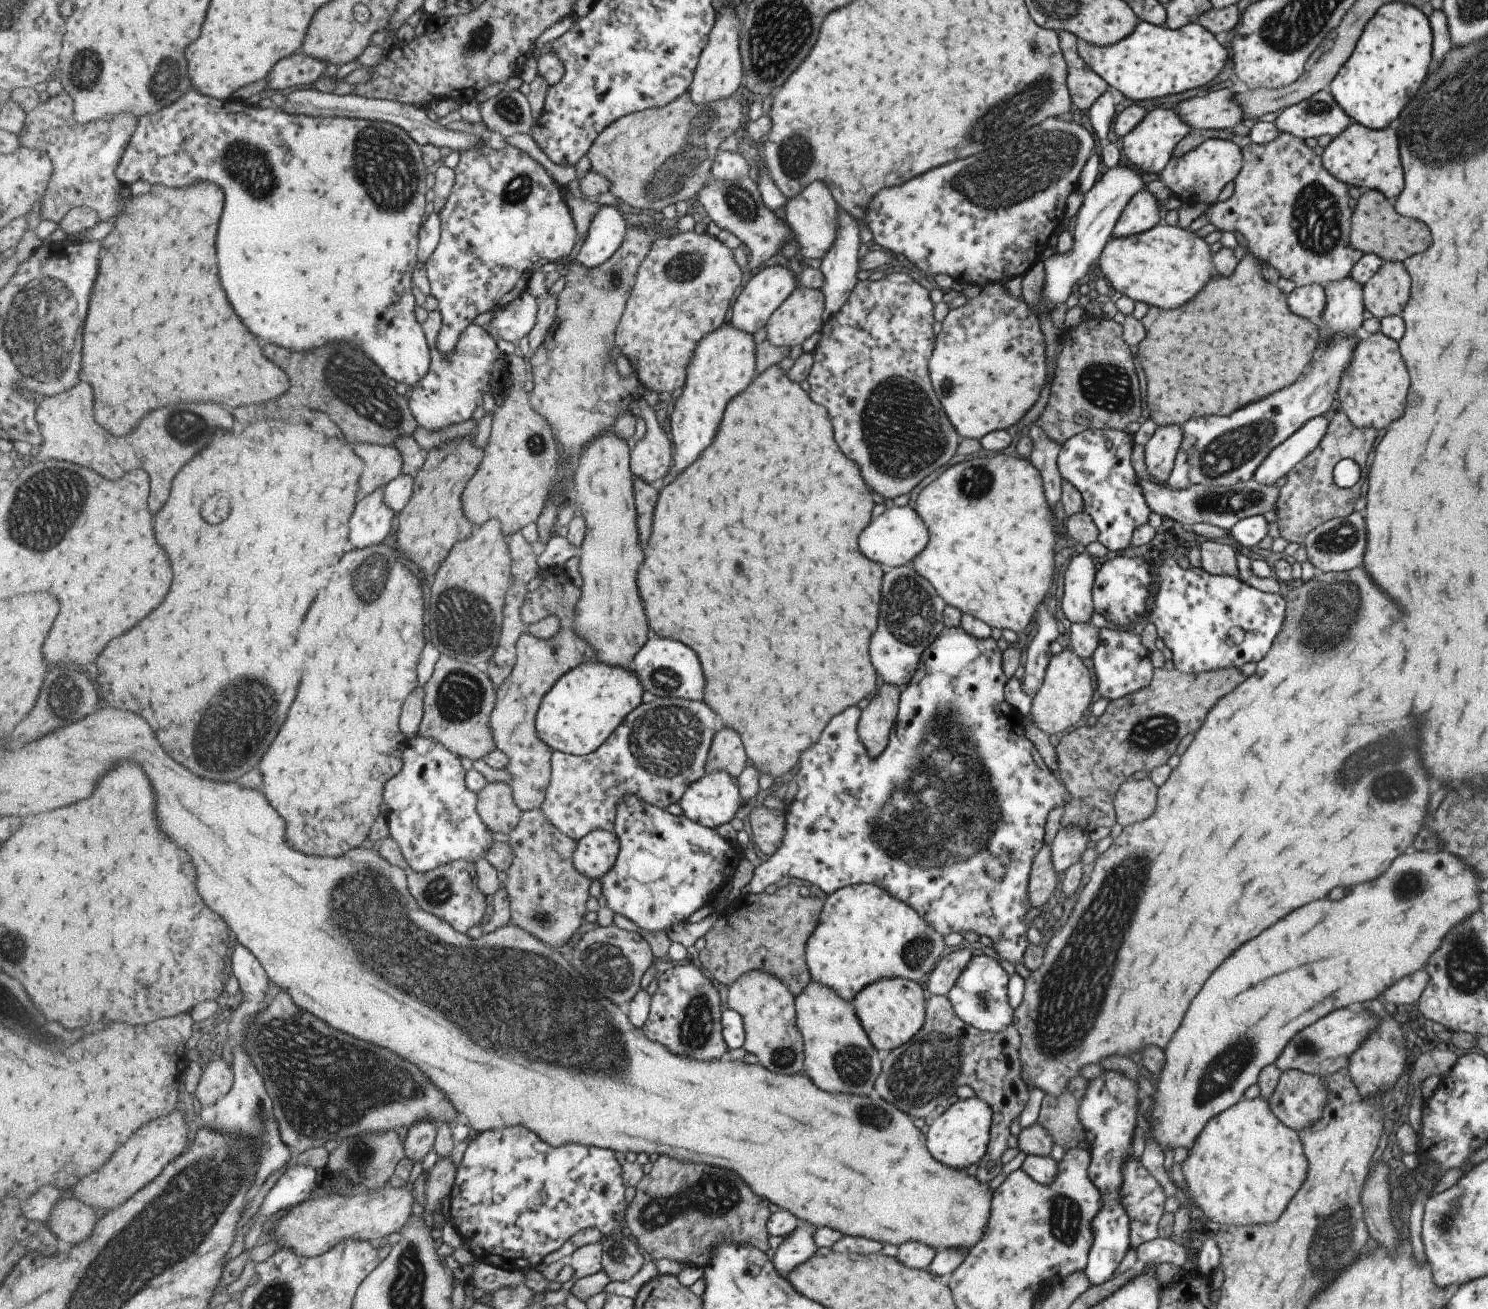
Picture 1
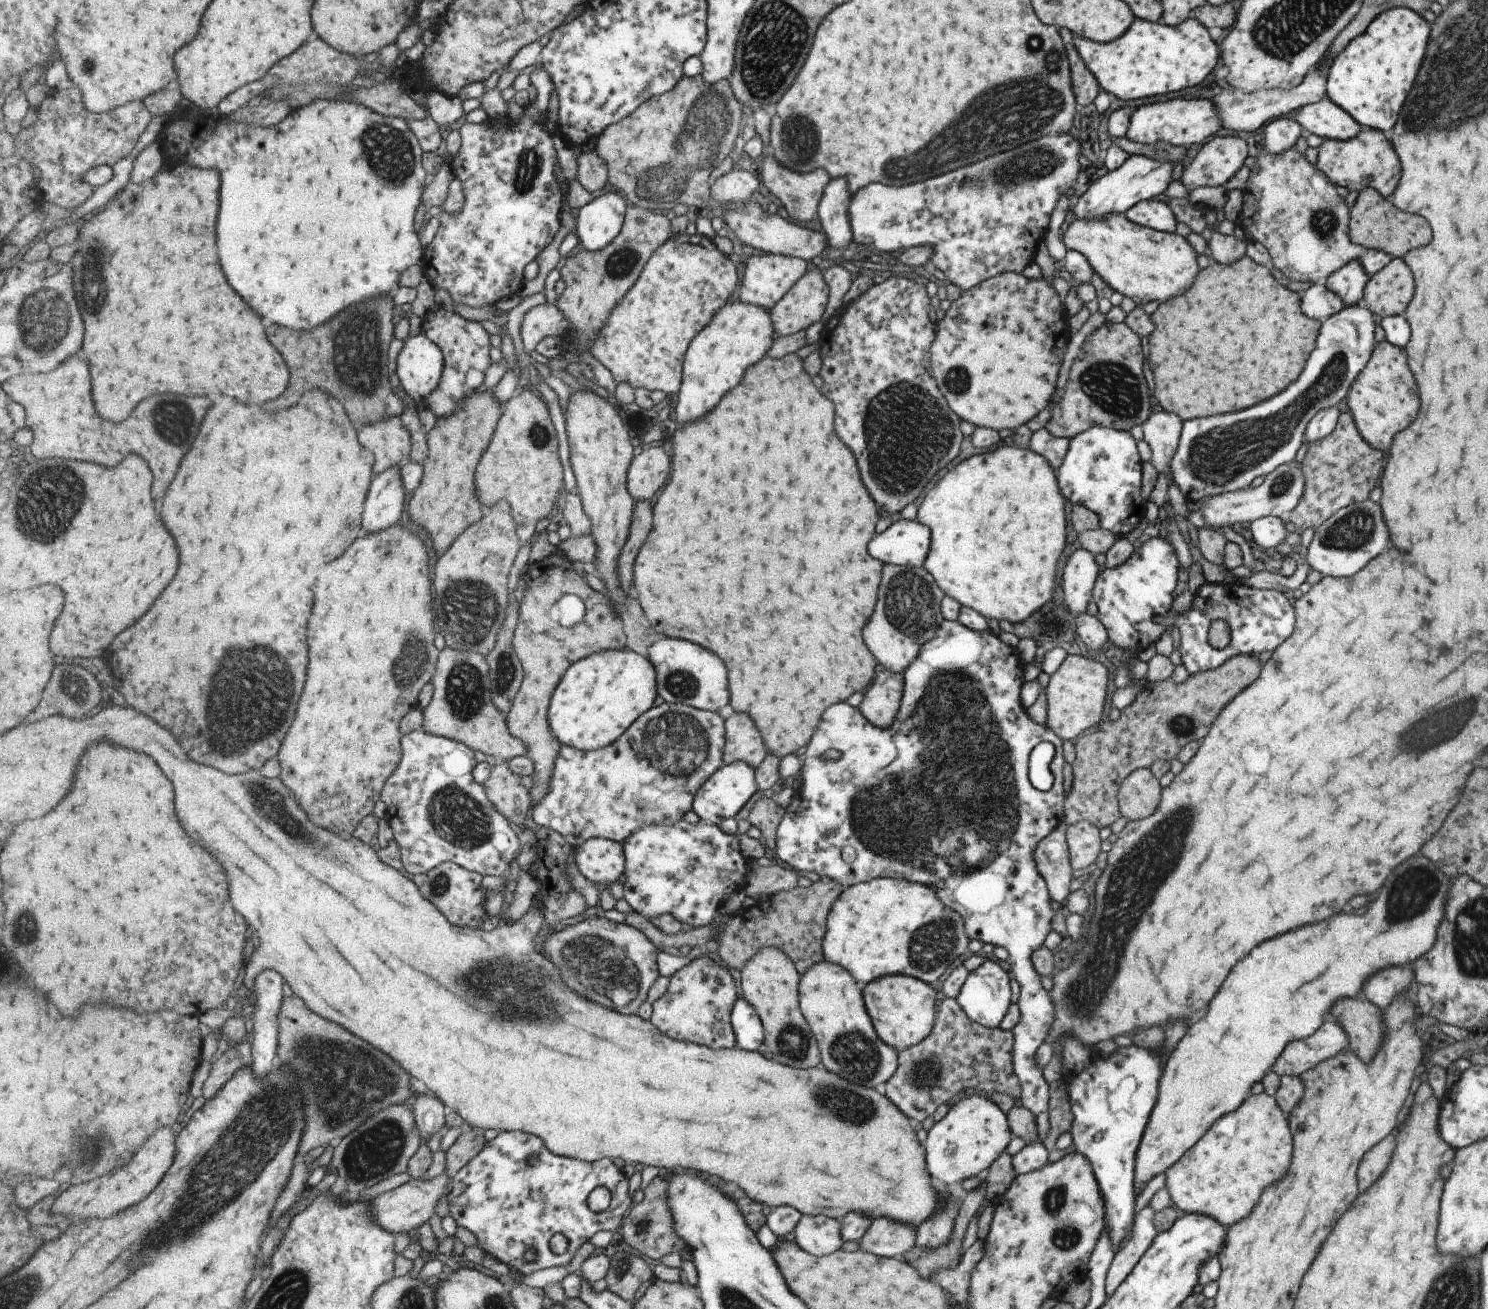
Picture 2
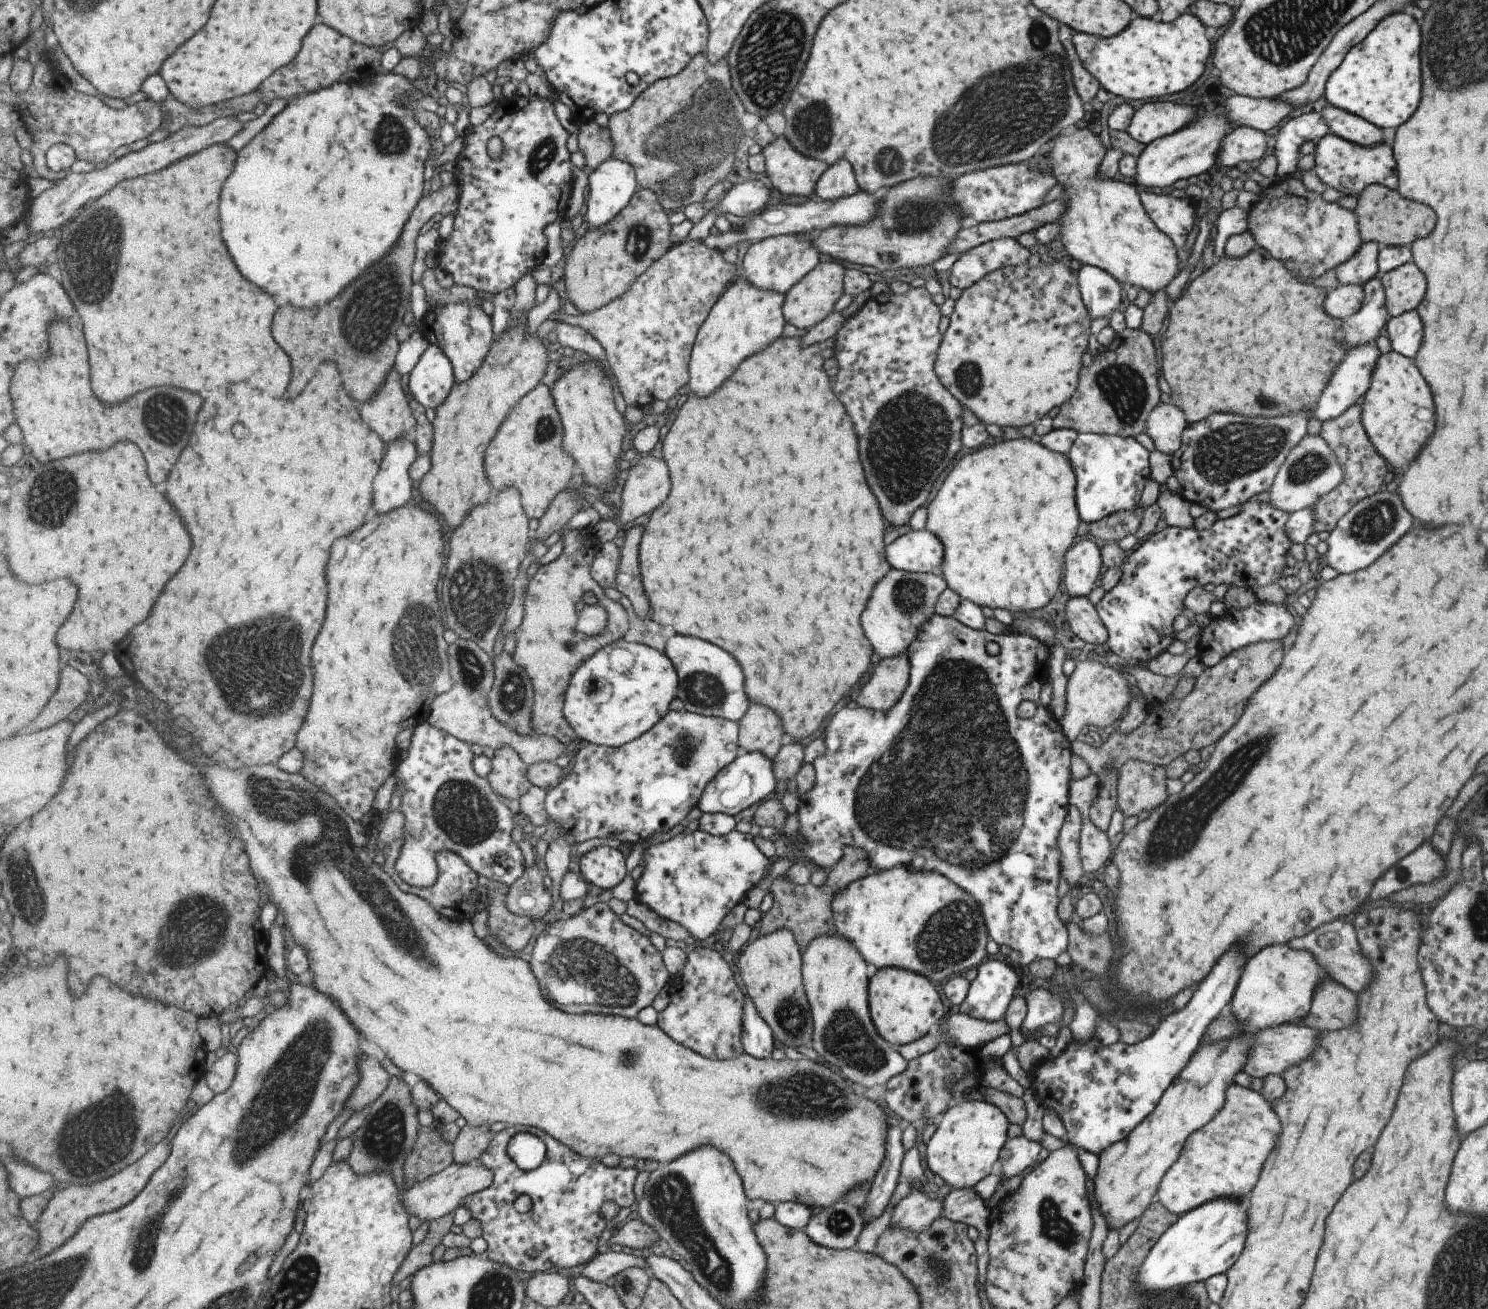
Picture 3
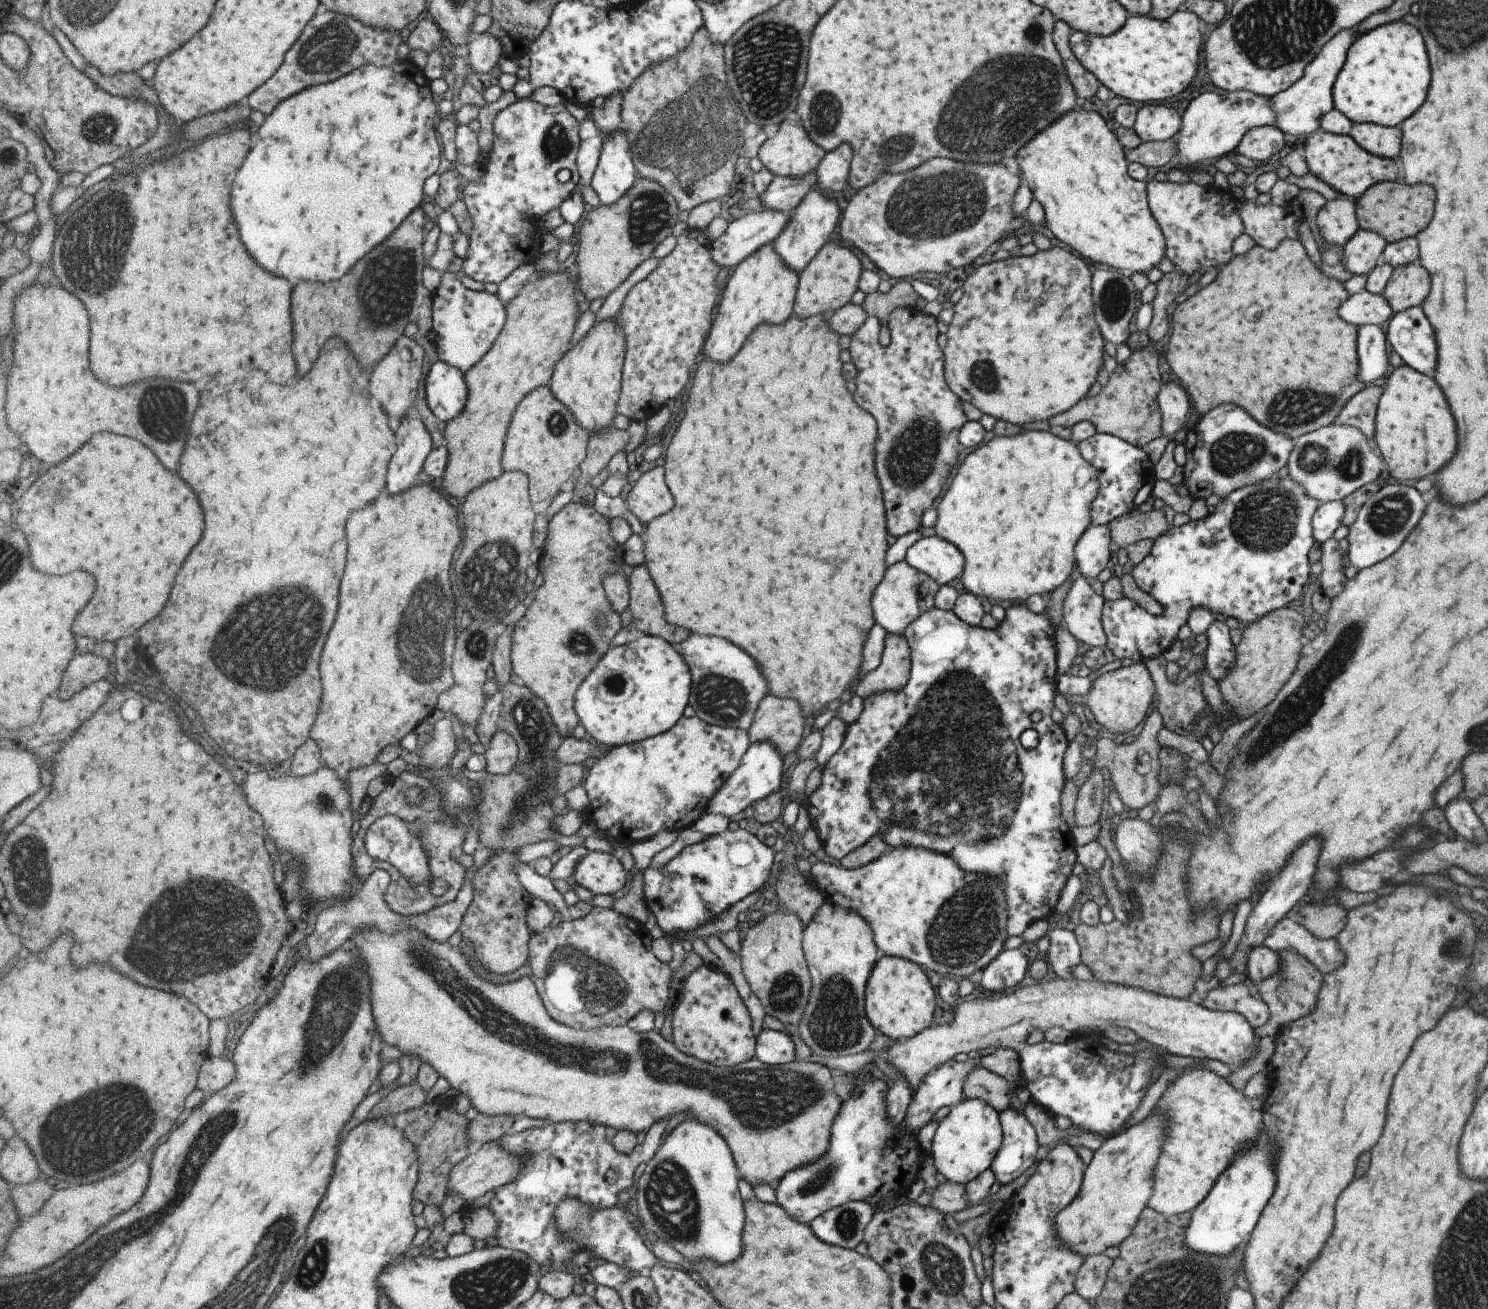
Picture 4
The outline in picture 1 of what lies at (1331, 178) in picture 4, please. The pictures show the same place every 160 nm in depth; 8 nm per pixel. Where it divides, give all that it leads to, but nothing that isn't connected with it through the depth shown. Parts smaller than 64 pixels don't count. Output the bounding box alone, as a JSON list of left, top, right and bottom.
[1320,123,1403,202]

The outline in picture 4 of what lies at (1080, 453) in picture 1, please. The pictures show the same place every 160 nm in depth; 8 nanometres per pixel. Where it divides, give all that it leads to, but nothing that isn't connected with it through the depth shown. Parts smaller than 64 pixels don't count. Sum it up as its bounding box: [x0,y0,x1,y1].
[1079,433,1154,526]

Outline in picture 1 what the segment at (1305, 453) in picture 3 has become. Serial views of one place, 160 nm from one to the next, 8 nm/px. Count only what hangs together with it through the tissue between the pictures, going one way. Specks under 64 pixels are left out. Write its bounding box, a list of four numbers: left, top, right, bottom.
[1138,478,1279,532]

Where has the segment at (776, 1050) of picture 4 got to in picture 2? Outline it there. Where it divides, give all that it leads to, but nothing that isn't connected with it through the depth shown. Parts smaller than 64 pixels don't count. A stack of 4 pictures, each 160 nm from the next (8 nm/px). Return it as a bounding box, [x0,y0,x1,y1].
[731,998,764,1051]

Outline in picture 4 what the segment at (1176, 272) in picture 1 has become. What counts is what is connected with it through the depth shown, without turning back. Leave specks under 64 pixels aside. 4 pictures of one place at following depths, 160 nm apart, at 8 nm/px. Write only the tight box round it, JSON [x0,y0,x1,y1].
[1015,107,1164,272]

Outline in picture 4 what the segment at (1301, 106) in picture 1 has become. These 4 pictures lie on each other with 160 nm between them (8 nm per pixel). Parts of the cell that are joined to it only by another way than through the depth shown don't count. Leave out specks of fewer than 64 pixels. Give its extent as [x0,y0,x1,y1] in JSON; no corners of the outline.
[1350,123,1402,160]

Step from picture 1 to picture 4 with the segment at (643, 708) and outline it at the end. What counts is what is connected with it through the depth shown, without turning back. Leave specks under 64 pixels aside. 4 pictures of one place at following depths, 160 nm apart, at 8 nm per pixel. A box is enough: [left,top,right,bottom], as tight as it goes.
[583,714,749,846]

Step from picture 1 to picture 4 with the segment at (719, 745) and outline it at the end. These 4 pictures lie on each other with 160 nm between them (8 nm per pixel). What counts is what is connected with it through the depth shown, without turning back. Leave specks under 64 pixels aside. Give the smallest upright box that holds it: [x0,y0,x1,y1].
[747,696,804,756]

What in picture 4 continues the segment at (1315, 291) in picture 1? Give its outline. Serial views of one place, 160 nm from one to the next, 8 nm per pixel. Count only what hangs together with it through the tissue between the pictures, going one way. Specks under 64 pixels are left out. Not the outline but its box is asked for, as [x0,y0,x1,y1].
[1337,289,1393,325]

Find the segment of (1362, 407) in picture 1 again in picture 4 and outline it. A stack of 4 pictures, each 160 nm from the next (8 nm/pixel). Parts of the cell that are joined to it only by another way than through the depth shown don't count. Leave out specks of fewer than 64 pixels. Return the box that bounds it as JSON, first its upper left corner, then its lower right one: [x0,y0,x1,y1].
[1374,364,1455,480]

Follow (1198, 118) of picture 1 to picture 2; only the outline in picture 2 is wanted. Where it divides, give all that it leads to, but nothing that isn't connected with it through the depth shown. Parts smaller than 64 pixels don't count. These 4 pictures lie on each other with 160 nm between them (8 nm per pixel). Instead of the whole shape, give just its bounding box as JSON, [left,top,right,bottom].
[1209,58,1331,132]

